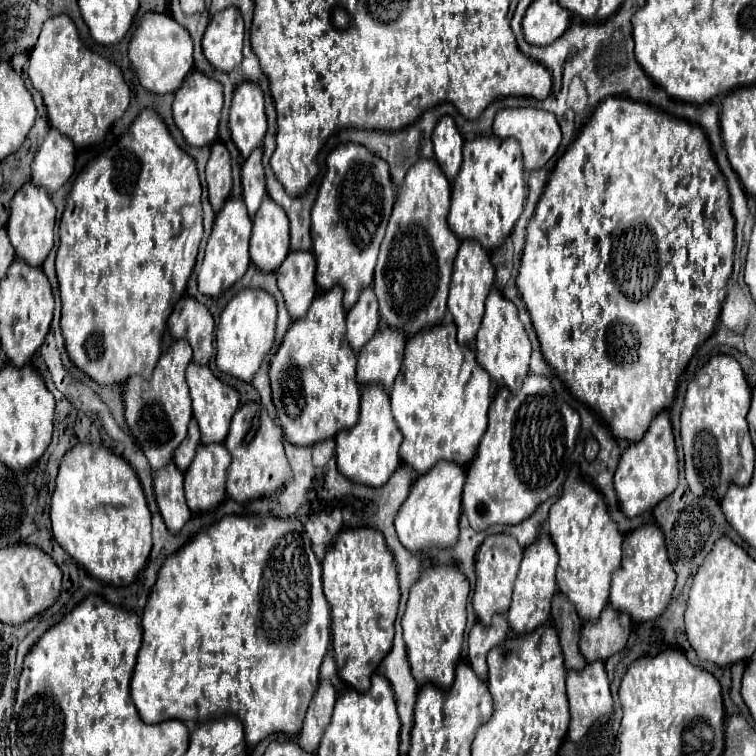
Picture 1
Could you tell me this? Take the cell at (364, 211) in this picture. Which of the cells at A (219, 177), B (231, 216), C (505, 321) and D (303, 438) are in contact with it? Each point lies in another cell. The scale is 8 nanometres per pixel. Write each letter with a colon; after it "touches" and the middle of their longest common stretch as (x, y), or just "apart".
A: apart
B: apart
C: apart
D: touches (342, 294)

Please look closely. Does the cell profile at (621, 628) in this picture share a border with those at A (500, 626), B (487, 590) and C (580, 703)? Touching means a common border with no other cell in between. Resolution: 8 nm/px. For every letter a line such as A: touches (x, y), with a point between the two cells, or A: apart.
A: apart
B: apart
C: touches (595, 660)

